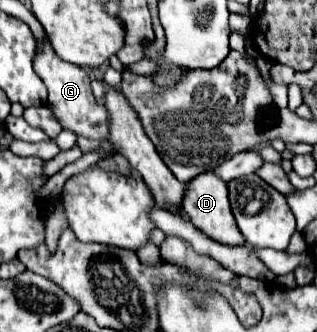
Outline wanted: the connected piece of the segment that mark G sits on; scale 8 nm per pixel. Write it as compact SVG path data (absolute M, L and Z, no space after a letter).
M45 42L45 50L37 52L33 66L49 90L49 108L53 110L55 118L65 130L71 130L77 136L89 140L109 138L109 112L103 104L97 104L91 92L91 80L83 68L57 58L57 54L53 54L53 48L47 42Z

